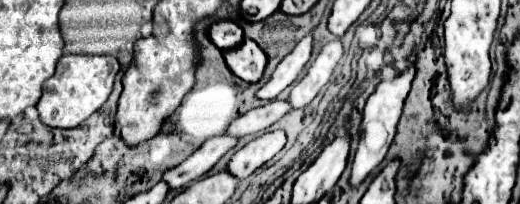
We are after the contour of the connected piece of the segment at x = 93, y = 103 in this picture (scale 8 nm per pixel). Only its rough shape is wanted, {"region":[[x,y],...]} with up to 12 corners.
{"region":[[62,55],[38,101],[40,121],[72,129],[98,111],[120,65]]}

